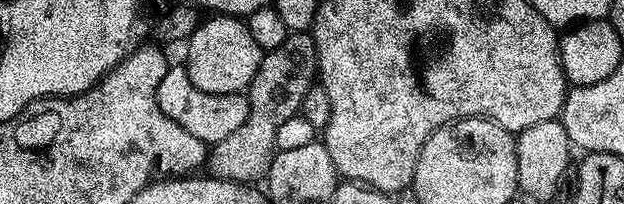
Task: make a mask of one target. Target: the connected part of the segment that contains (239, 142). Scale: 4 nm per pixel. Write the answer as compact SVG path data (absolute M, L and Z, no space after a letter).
M290 33L287 34L284 45L276 45L276 49L265 52L260 61L260 69L256 69L256 77L252 77L248 90L245 92L248 101L248 121L236 129L236 133L228 133L224 141L213 144L208 151L209 174L220 179L231 179L234 183L246 183L248 179L261 180L274 160L276 148L276 129L288 121L288 117L299 114L302 110L302 102L308 93L308 89L315 86L318 74L318 54L314 44L313 34Z

